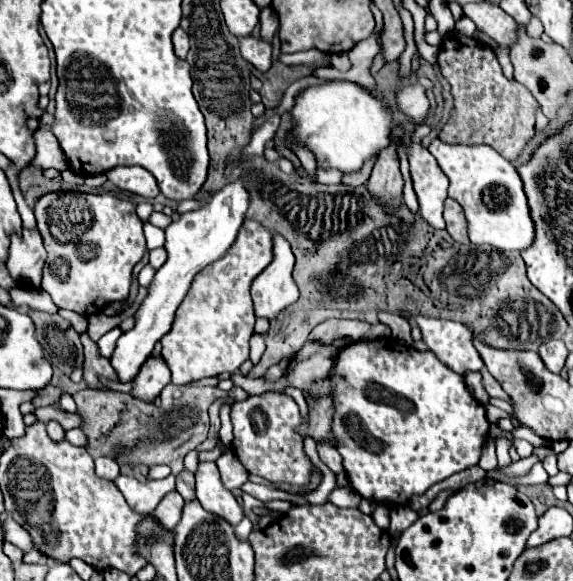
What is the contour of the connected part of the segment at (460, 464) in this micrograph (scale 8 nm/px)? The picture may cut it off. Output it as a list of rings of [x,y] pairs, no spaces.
[[[395,339],[357,341],[357,343],[343,347],[337,353],[335,365],[331,369],[331,377],[333,377],[333,407],[335,407],[335,411],[333,411],[333,437],[337,437],[337,441],[341,441],[341,445],[337,445],[337,451],[343,457],[343,469],[349,477],[349,485],[361,497],[365,497],[369,501],[377,501],[377,503],[405,505],[413,495],[425,493],[437,481],[441,481],[453,473],[459,473],[461,469],[467,469],[469,465],[479,463],[481,447],[483,447],[487,433],[489,433],[489,419],[487,419],[485,407],[477,399],[473,399],[473,395],[465,389],[463,377],[459,373],[453,373],[453,369],[449,369],[445,363],[441,363],[433,351],[417,351],[415,347],[407,347]]]

